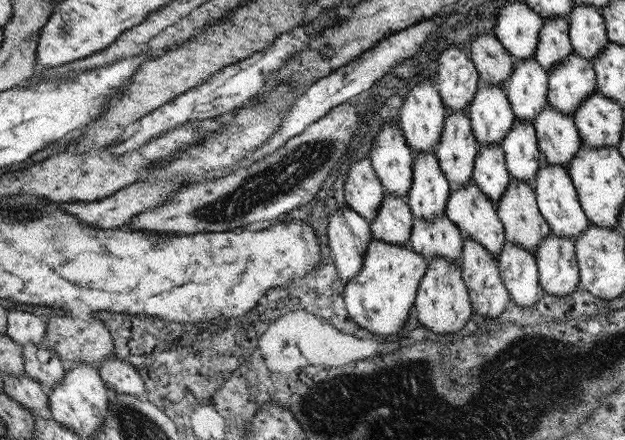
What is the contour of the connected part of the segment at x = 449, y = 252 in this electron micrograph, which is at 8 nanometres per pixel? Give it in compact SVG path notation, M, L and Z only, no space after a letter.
M438 216L432 220L414 218L414 228L408 246L426 262L436 256L442 256L458 266L464 248L464 236L458 226L446 216Z

